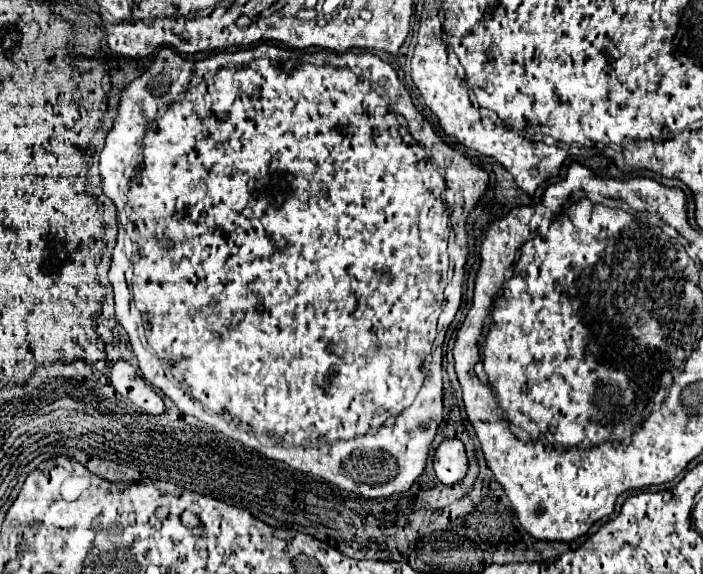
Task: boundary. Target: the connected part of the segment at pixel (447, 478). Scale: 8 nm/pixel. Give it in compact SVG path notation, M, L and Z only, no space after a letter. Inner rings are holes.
M446 440L434 454L434 472L442 484L456 484L466 476L468 458L460 440Z

